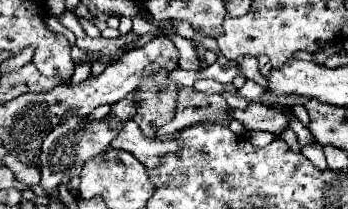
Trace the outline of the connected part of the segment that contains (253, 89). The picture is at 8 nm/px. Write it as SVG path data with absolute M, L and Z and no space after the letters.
M247 80L247 82L245 82L245 86L243 86L237 94L239 94L239 96L243 96L245 100L249 100L249 102L255 102L255 100L259 100L259 98L265 94L265 90L263 90L263 86L259 86L257 82Z

